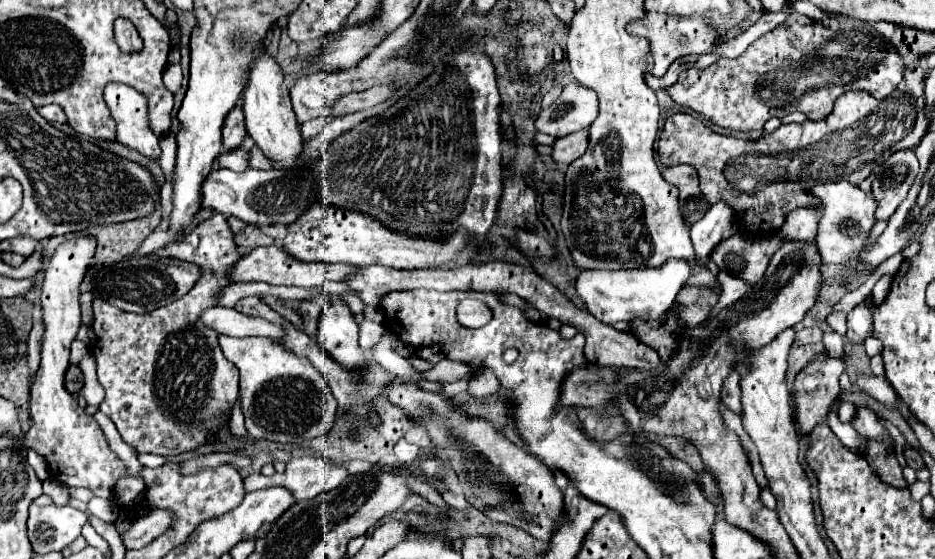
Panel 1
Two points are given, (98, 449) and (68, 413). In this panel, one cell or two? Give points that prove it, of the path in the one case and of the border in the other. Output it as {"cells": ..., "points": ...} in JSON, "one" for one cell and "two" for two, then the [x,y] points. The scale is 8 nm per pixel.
{"cells":"one","points":[[72,432]]}

